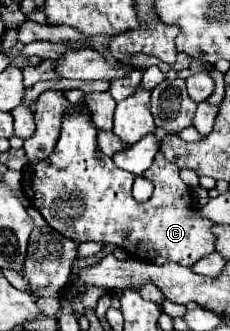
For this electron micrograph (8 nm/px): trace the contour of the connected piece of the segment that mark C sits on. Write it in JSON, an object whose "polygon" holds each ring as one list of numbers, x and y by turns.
{"polygon":[[66,115,62,123,62,133,56,143,56,151,32,167,28,165,22,171,22,191,28,201,42,213,46,223,56,229,60,235,84,243,84,241,98,241,98,243,112,243,124,249,134,259,144,259,154,265,164,265,168,261,180,263,184,267,192,267,192,263,200,261,204,255,214,251,214,235,212,235,212,221,196,215,196,207,192,201,192,191,180,179,178,167,168,163,162,153,154,157,152,167,142,175,154,183,154,193,146,203,136,203,132,197,132,183,136,175,118,169,110,157,98,153,96,145,96,127,90,121,90,115]]}

